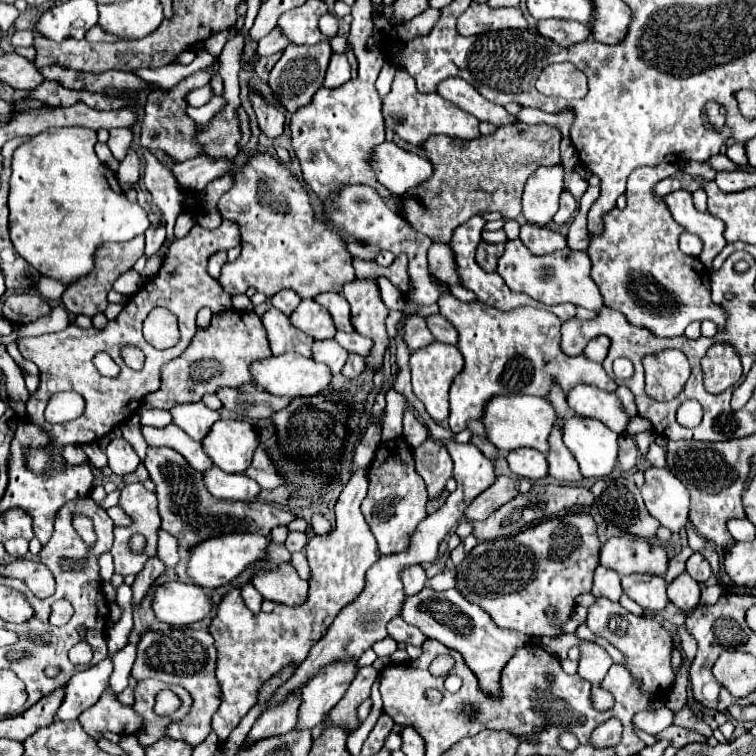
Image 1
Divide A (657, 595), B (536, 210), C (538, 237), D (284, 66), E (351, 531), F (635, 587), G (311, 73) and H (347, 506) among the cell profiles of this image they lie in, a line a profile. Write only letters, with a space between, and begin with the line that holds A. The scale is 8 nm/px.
A F
B
C
D G
E H

